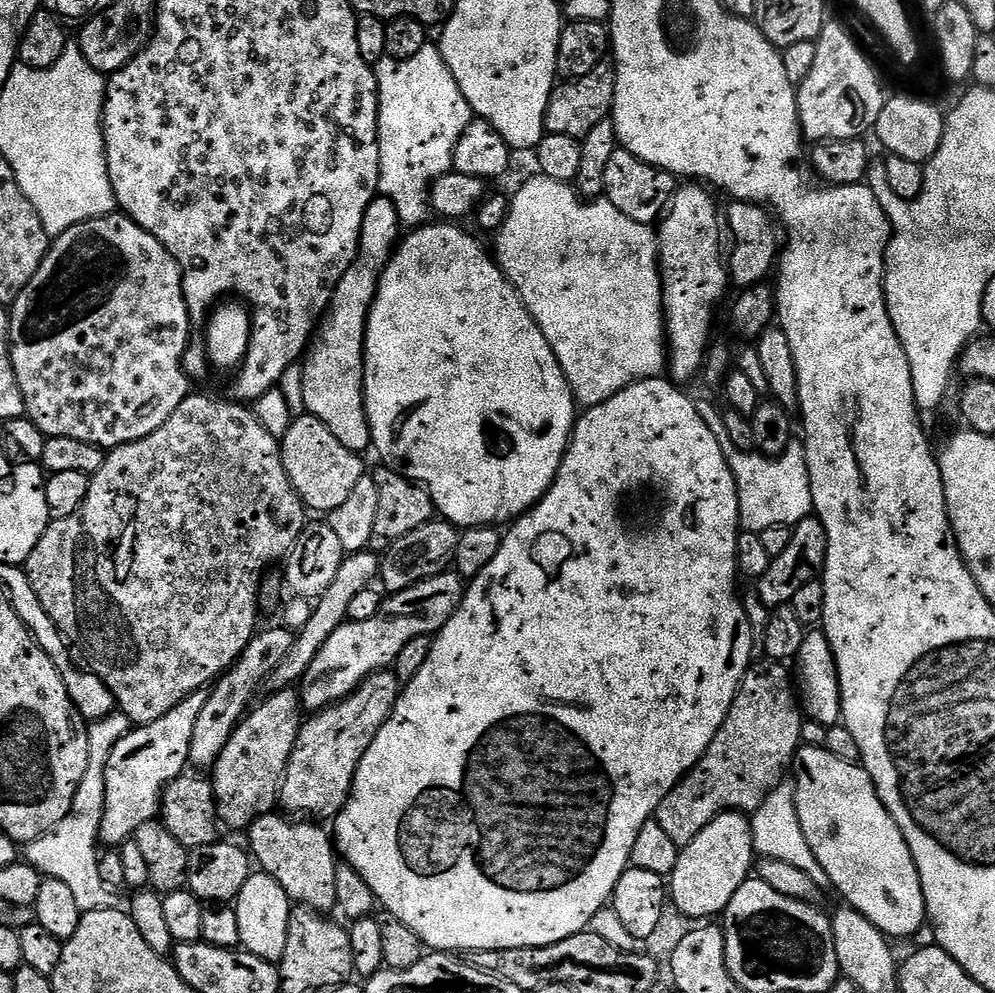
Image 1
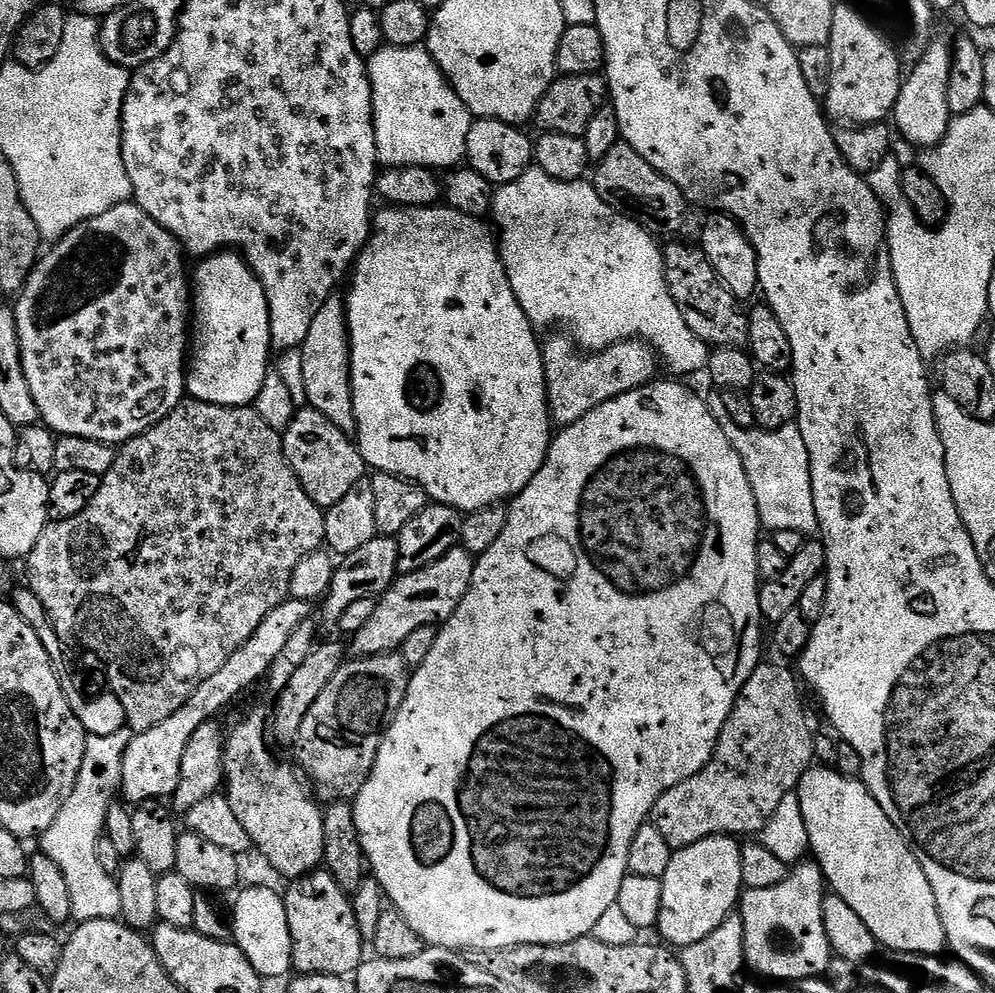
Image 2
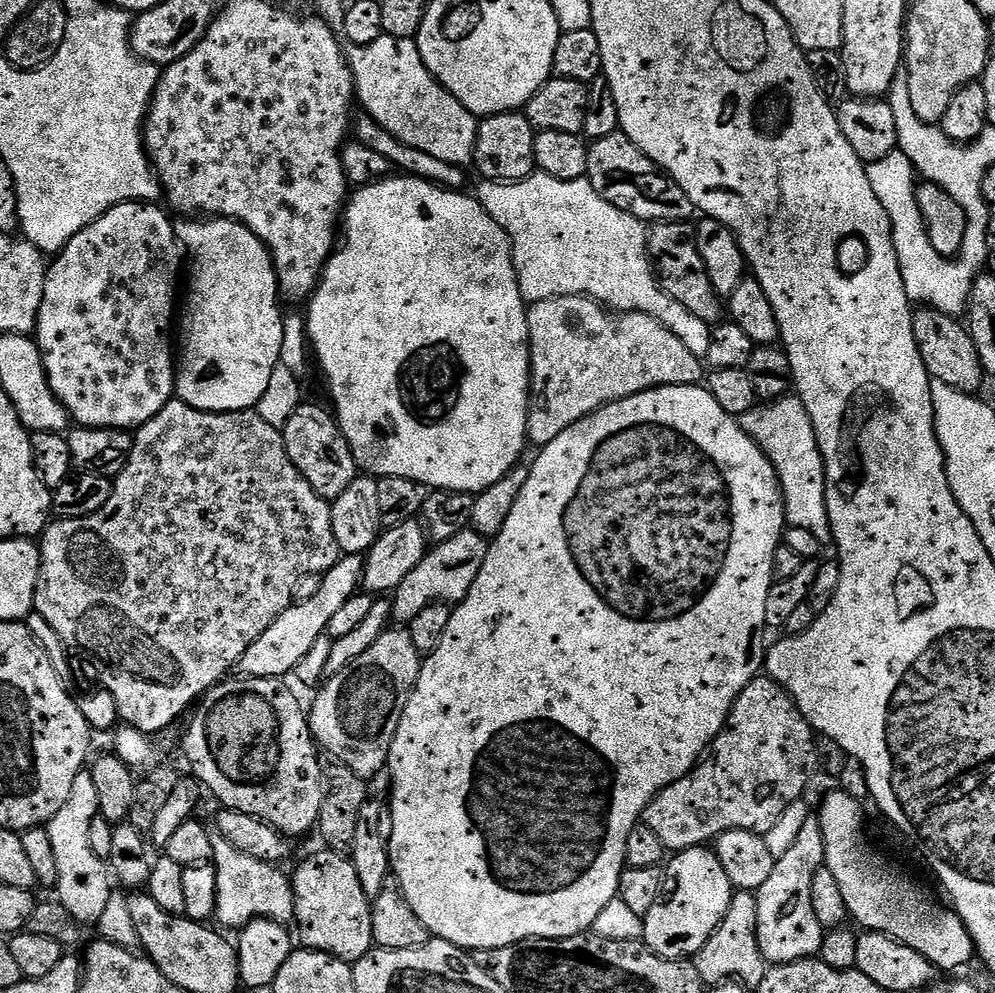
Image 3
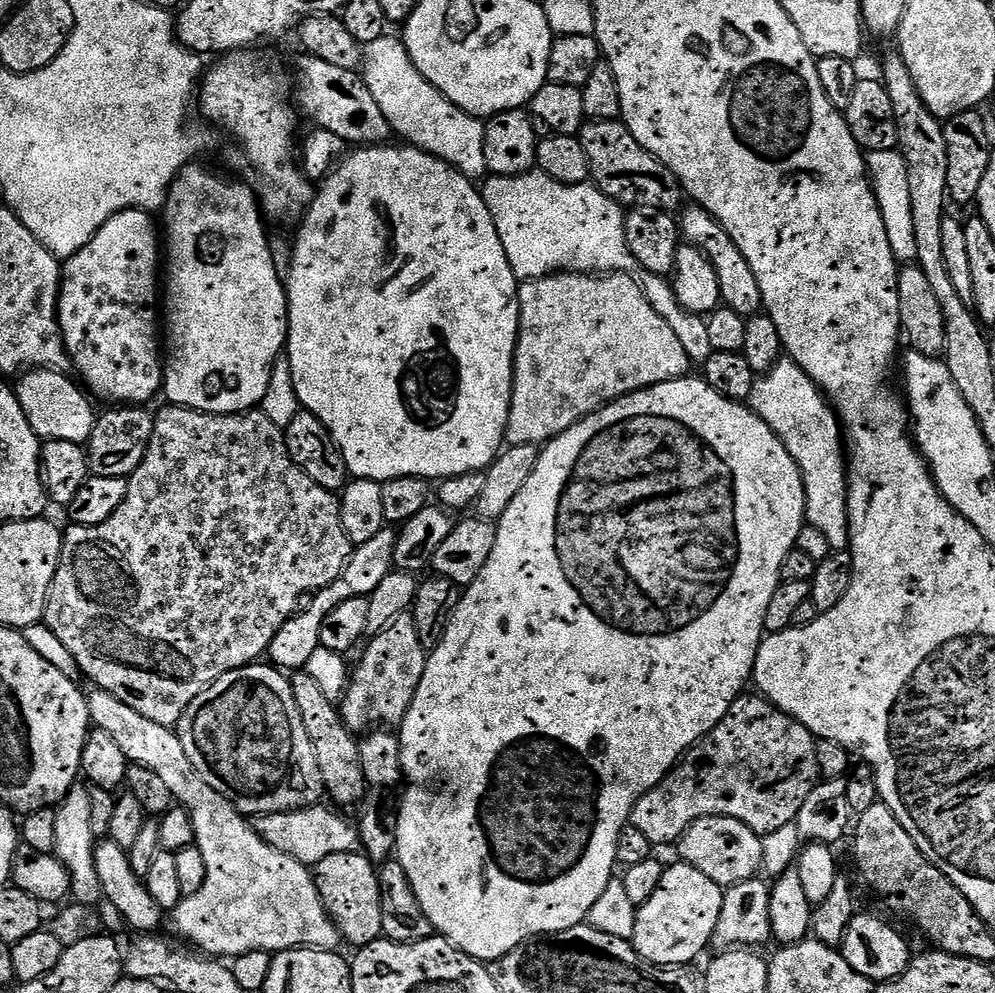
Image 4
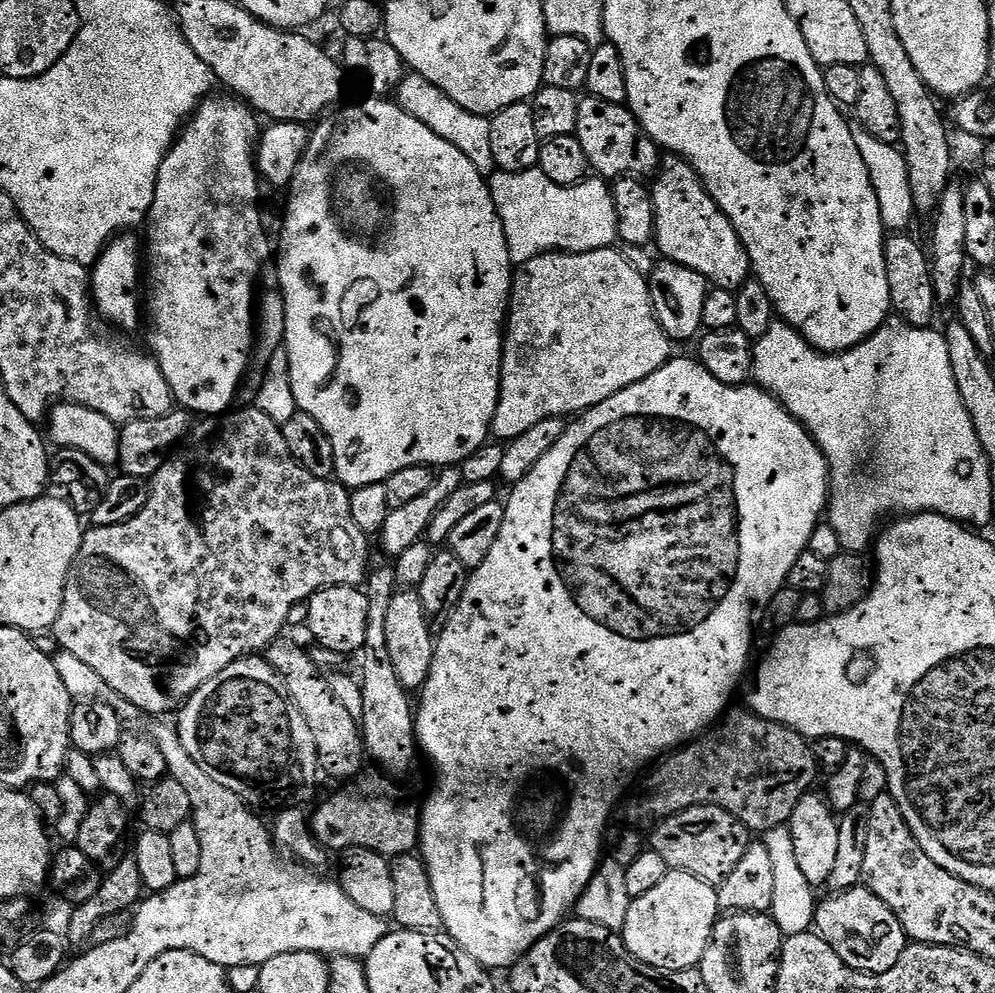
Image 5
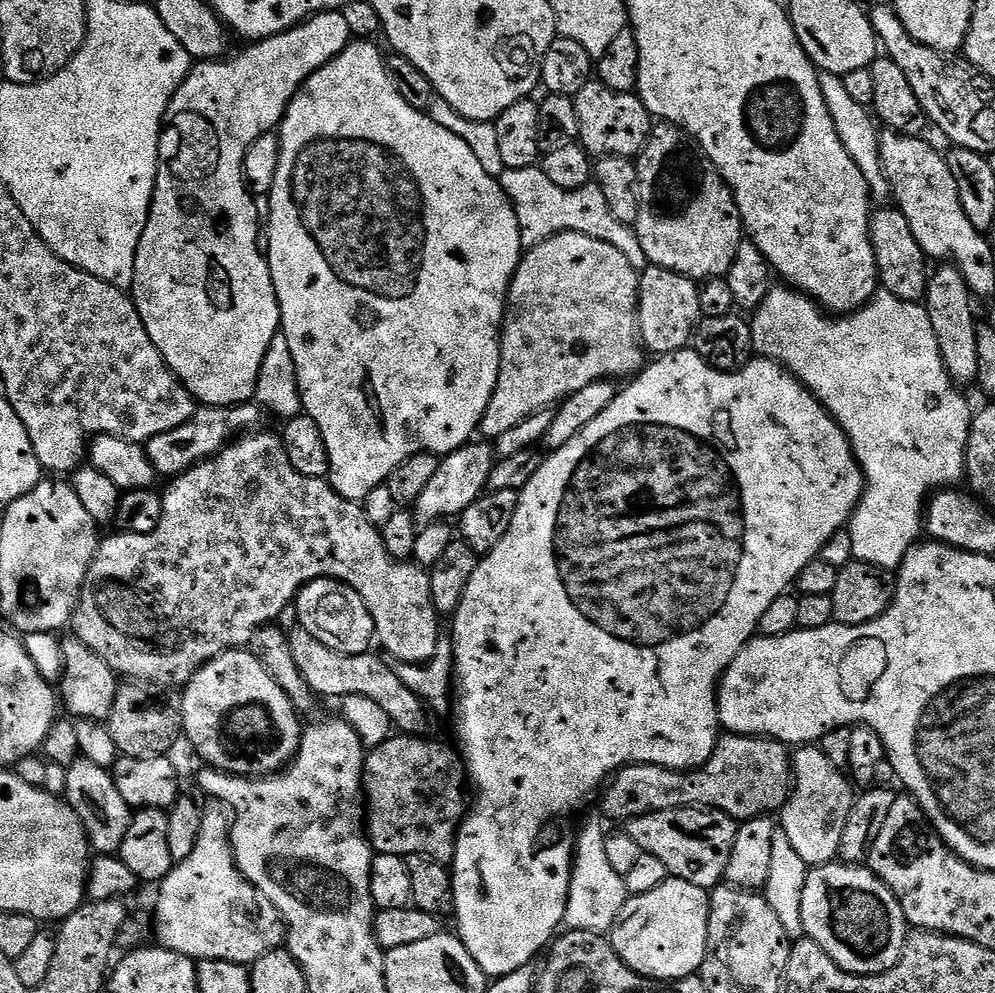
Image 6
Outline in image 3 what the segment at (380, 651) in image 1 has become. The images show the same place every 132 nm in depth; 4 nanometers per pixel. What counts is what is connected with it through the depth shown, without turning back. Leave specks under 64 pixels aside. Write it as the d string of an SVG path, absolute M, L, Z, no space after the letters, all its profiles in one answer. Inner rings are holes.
M474 531L454 534L446 542L429 547L425 558L406 574L406 578L396 588L392 601L392 619L401 625L412 623L426 606L431 604L447 604L455 606L470 594L470 586L474 586L474 578L478 578L478 570L482 570L482 562L486 562L489 541Z

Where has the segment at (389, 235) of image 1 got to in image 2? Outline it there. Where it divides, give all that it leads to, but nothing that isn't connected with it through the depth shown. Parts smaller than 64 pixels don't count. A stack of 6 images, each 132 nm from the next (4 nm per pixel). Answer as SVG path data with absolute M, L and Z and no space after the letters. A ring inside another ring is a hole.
M333 294L318 310L310 325L310 334L300 347L303 381L306 386L307 407L326 414L338 430L349 434L356 431L354 398L352 397L352 343L348 340L348 310L343 295Z

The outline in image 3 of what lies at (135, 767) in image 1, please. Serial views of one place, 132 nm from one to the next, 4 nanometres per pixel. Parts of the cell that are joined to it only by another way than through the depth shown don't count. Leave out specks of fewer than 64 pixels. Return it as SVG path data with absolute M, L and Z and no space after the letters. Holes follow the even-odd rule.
M341 555L340 560L329 572L323 573L322 579L315 585L314 598L303 602L293 603L292 607L286 609L280 617L242 654L238 665L241 677L253 676L254 678L266 678L275 680L284 678L284 675L295 673L298 662L318 642L318 638L325 635L330 626L330 618L339 610L345 602L357 595L362 584L364 575L364 556ZM324 580L324 581L323 581Z

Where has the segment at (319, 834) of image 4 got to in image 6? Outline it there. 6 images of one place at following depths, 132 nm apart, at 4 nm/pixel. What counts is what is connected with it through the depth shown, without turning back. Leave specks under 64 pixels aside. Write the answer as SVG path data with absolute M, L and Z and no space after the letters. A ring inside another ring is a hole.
M393 734L383 740L379 746L371 749L364 757L364 794L366 797L366 835L369 844L379 854L394 854L395 856L429 856L431 860L438 860L448 866L452 863L452 855L456 849L456 834L460 831L460 822L466 815L466 800L464 804L464 784L466 788L466 769L461 757L454 751L453 745L435 744L424 736L405 736Z

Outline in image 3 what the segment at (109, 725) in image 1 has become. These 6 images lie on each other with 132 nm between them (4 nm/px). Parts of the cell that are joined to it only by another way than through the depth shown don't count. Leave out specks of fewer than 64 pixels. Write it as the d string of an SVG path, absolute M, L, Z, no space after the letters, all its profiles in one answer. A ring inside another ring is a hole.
M85 770L74 778L74 790L70 790L70 798L58 814L46 825L50 834L50 842L54 845L54 862L58 862L58 882L54 892L58 902L74 914L74 918L82 926L99 925L106 902L110 902L114 891L114 877L102 858L94 854L90 846L90 822L100 815L98 789L94 786L91 771Z

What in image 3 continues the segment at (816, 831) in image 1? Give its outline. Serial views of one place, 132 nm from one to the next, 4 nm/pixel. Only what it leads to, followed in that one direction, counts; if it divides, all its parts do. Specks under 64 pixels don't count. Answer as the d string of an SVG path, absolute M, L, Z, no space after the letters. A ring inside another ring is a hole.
M833 790L820 804L818 819L822 826L824 839L824 867L834 874L838 887L842 890L842 898L846 898L849 917L861 924L861 929L869 932L881 932L906 946L910 950L918 950L931 964L944 974L952 974L955 968L968 964L976 956L976 943L970 938L966 926L955 911L943 908L914 877L903 872L896 864L891 864L880 852L872 849L868 836L864 833L864 812L861 801L850 798L850 794Z

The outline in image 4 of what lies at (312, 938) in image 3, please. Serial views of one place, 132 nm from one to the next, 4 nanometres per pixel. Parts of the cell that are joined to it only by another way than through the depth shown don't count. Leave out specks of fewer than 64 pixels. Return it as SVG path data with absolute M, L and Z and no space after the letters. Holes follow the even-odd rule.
M363 851L330 854L314 866L316 889L332 921L340 929L345 941L353 944L353 949L364 948L382 936L382 906L380 905L381 877L377 865L373 864ZM377 872L377 876L376 876Z

